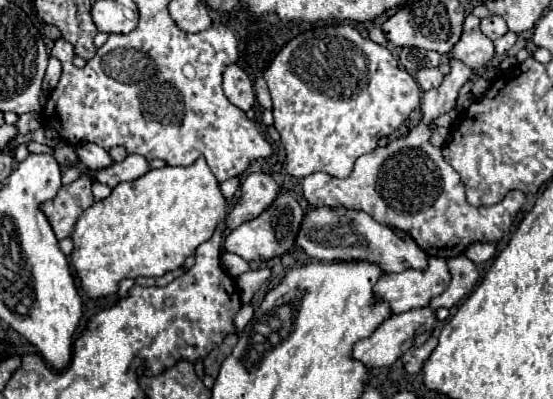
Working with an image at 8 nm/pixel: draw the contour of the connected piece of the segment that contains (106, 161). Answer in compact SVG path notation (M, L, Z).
M83 143L77 147L77 155L79 155L79 161L87 167L87 169L105 169L109 167L113 161L109 157L109 153L95 145L95 143Z

